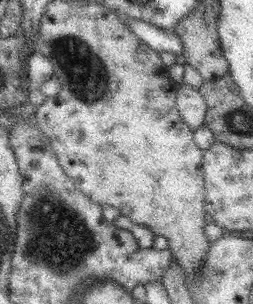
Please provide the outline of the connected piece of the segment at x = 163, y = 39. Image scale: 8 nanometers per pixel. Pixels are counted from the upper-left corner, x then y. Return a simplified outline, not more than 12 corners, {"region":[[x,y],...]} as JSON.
{"region":[[143,20],[121,21],[135,37],[158,53],[182,54],[171,29]]}

